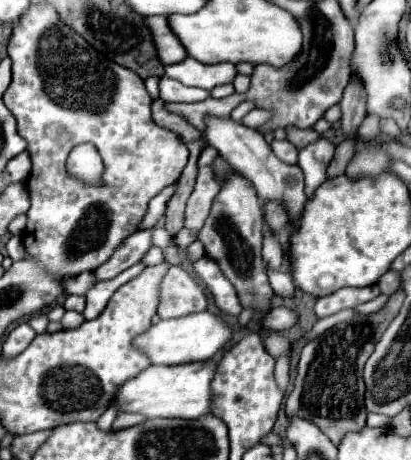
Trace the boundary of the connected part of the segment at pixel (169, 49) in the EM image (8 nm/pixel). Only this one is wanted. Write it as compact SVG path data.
M149 17L147 23L151 23L151 33L155 33L155 45L159 47L159 59L163 59L163 65L179 63L187 57L187 51L171 31L167 17Z

